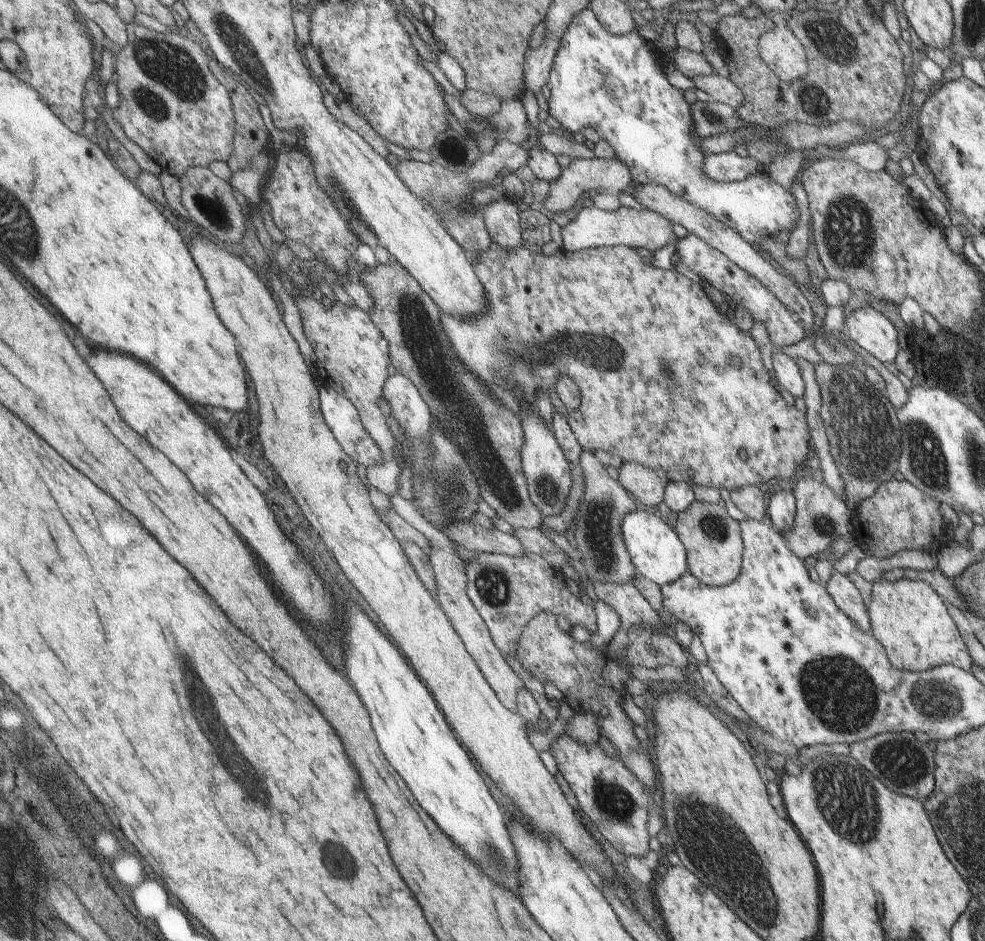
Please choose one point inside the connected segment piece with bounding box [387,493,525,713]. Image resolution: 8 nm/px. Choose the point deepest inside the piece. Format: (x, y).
(449, 570)

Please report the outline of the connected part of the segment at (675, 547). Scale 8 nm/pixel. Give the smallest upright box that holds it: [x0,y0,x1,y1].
[620,510,685,585]

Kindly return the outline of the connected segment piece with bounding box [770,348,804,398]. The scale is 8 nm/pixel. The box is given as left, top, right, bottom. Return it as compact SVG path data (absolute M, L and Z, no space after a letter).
M774 348L772 355L773 378L777 384L794 396L802 397L804 393L804 382L800 375L795 359L782 354L778 348Z

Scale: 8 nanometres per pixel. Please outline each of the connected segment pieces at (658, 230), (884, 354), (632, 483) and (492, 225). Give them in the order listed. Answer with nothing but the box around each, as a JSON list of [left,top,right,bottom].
[[561,205,678,253],[844,307,901,363],[617,461,667,506],[482,198,521,251]]

